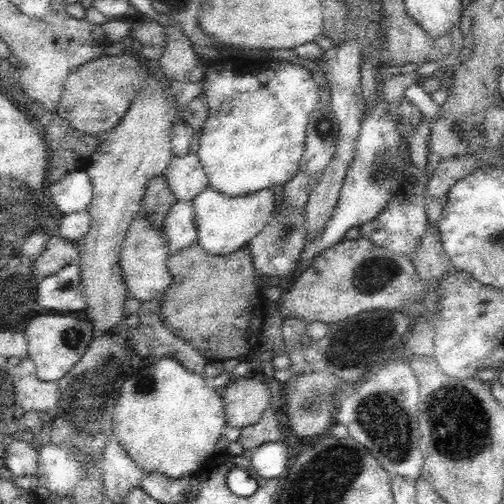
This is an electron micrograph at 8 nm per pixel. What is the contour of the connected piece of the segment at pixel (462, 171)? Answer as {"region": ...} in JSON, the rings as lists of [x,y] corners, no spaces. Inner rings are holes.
{"region":[[[473,156],[442,158],[433,171],[432,177],[428,178],[426,191],[432,196],[431,201],[442,201],[457,180],[472,174],[472,171],[477,168]]]}

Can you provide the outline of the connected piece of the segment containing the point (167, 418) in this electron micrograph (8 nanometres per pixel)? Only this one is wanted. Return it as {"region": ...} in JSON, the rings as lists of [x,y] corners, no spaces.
{"region":[[[170,357],[150,361],[150,366],[128,376],[122,384],[118,404],[113,408],[113,435],[128,456],[146,475],[160,472],[171,480],[182,478],[185,474],[194,475],[205,464],[209,456],[216,452],[216,442],[222,436],[225,425],[225,406],[221,395],[206,385],[204,375],[187,371],[178,360]]]}

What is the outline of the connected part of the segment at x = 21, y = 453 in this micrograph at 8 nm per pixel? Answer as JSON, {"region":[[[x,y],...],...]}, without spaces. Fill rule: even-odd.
{"region":[[[14,438],[4,452],[4,466],[17,476],[30,476],[35,474],[37,469],[37,456],[39,454],[38,440],[28,438]]]}

